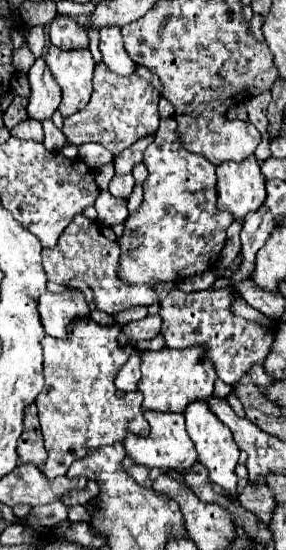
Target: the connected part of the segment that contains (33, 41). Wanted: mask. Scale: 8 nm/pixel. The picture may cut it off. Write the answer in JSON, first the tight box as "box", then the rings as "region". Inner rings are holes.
{"box":[25,27,45,57],"region":[[[27,27],[25,37],[27,37],[27,45],[29,45],[31,53],[33,53],[35,57],[41,57],[41,55],[43,55],[43,47],[45,47],[43,27]]]}

